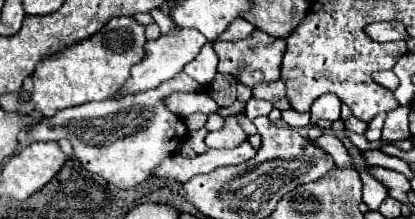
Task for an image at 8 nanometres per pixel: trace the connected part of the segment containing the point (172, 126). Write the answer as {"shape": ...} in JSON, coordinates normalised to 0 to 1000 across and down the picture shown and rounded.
{"shape":[[[431,329],[422,356],[383,384],[378,402],[335,429],[301,429],[292,447],[263,447],[248,466],[210,466],[147,502],[123,539],[99,539],[60,594],[60,621],[75,648],[161,630],[171,639],[176,712],[205,776],[248,804],[258,831],[287,858],[320,858],[349,831],[398,721],[417,712],[451,612],[441,539],[398,484],[398,447],[417,420],[489,411],[504,411],[504,393],[484,393],[446,329]]]}

